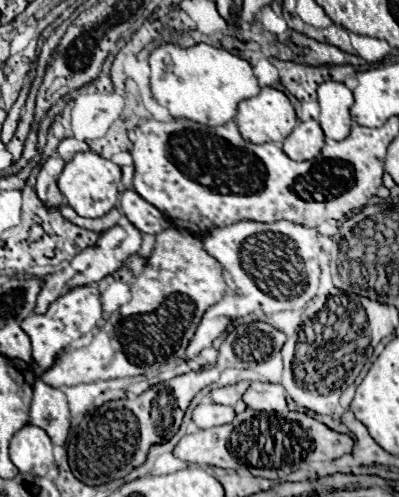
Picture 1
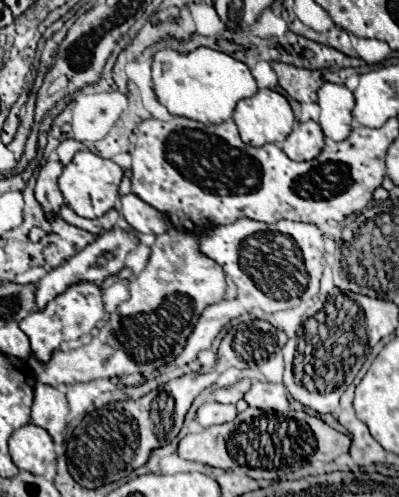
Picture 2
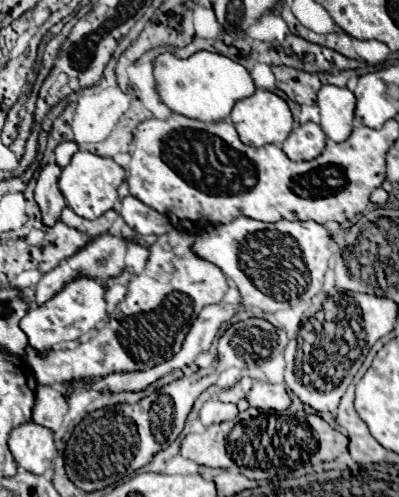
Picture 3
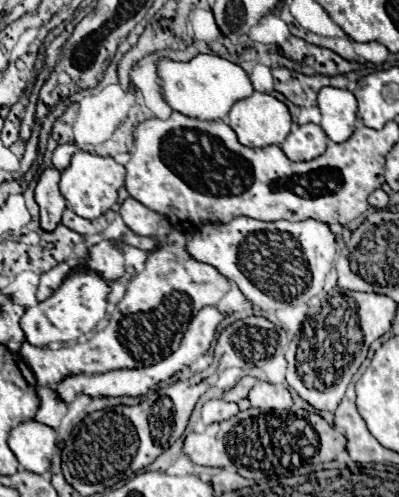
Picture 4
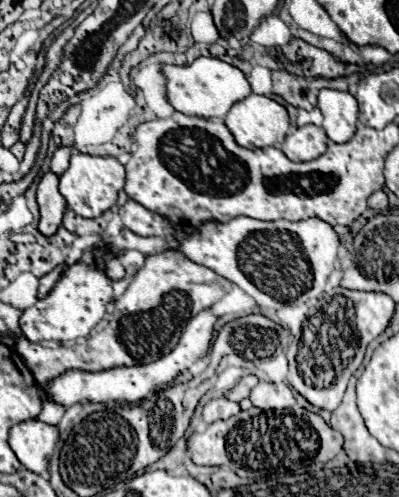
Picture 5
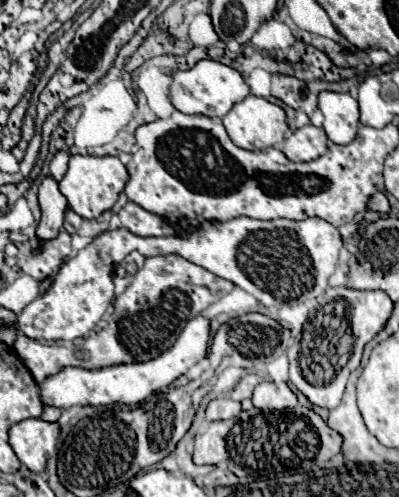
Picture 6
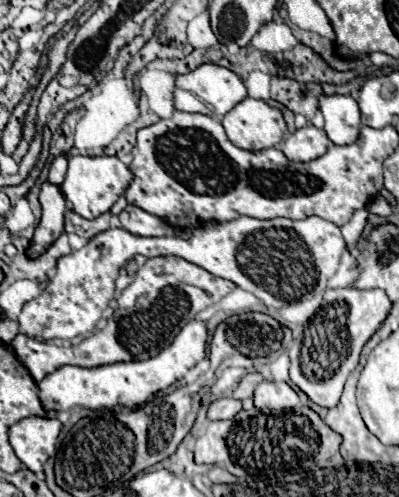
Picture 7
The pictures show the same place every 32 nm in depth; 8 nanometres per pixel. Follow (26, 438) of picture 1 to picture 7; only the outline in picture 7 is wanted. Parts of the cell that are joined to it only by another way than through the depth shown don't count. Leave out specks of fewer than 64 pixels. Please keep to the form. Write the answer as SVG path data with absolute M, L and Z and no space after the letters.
M28 416L10 426L10 444L28 470L42 472L44 462L56 450L60 426L58 418L46 416Z

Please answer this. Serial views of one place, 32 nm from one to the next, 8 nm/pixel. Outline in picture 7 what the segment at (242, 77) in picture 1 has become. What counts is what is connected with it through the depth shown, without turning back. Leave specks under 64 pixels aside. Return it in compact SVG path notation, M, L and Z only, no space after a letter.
M202 64L190 74L176 76L176 90L174 90L174 104L182 112L198 112L206 116L224 116L232 110L240 100L246 98L246 86L242 80L228 68L220 68L216 64Z

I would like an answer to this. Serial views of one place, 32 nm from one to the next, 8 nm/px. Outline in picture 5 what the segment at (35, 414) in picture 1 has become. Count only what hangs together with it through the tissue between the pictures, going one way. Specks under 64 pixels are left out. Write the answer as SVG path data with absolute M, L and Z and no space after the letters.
M44 400L42 402L42 412L40 412L40 420L42 422L46 422L46 424L58 424L60 422L60 418L62 418L62 414L64 414L64 406L58 406L58 404L54 404L52 400Z

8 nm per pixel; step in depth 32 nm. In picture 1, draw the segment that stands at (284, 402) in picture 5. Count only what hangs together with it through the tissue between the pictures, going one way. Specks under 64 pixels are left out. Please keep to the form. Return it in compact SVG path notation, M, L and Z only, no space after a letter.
M252 382L242 398L248 408L264 410L264 412L284 412L288 408L286 392L282 384L264 384Z

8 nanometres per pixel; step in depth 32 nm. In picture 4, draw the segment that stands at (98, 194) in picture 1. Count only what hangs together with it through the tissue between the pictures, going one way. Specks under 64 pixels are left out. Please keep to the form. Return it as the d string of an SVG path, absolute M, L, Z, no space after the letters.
M78 150L72 156L70 166L62 172L60 178L60 192L68 202L68 208L74 210L82 218L98 218L106 210L110 210L116 200L118 200L118 190L124 186L124 176L126 170L120 166L114 158L104 158L104 156L94 156L88 152Z

